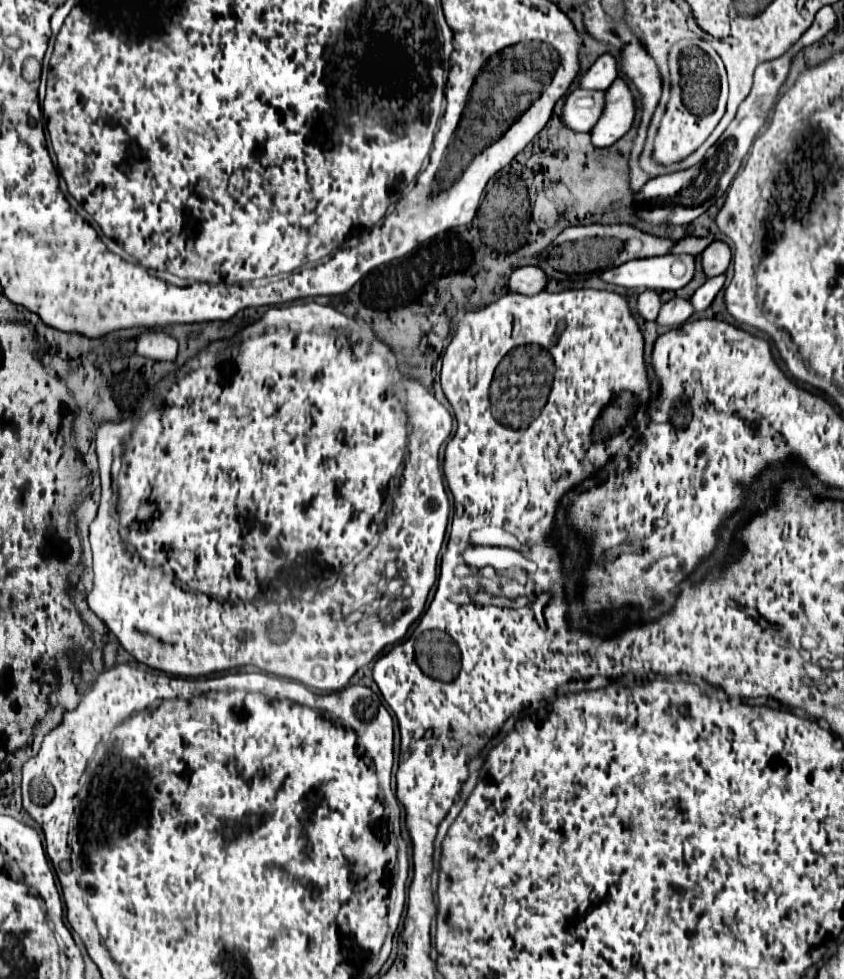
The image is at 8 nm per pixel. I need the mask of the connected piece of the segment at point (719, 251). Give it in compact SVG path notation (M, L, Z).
M725 242L709 244L707 250L703 250L703 254L701 254L701 268L707 278L723 274L727 270L729 262L731 262L731 250Z

